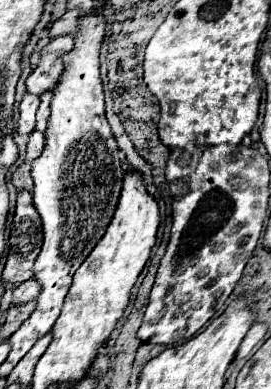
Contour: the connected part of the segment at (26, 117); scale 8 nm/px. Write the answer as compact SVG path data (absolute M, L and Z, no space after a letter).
M27 93L19 105L19 121L17 121L17 133L21 137L27 137L35 129L35 111L39 107L39 97Z

